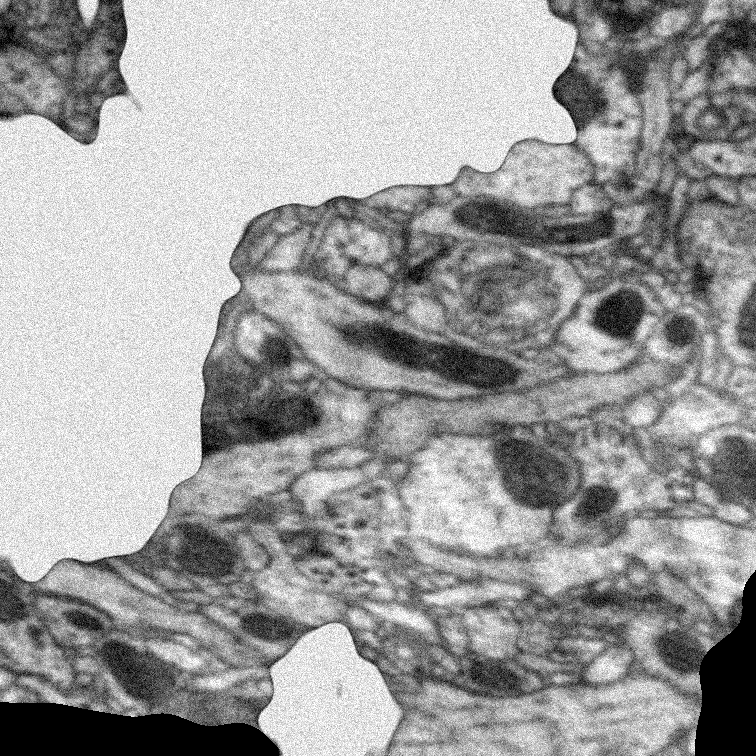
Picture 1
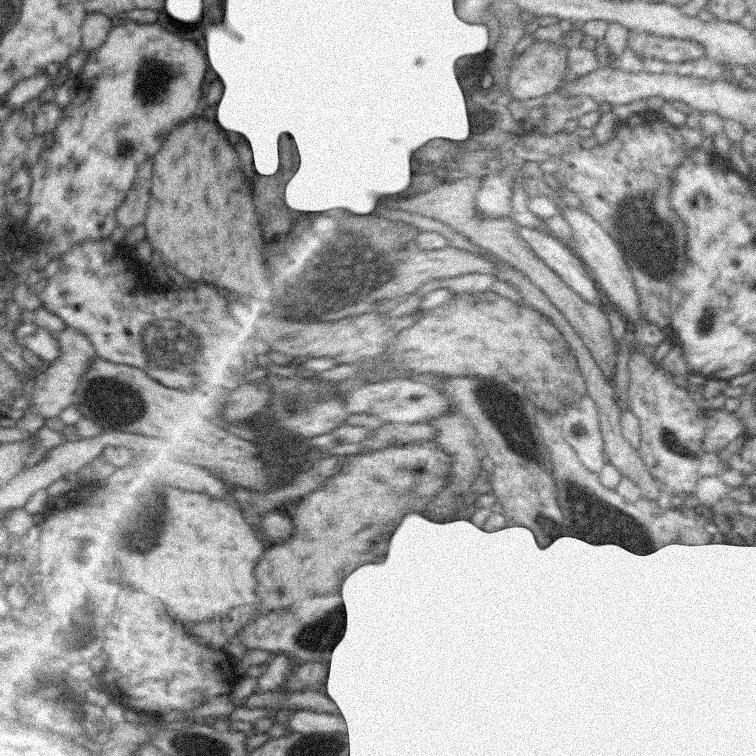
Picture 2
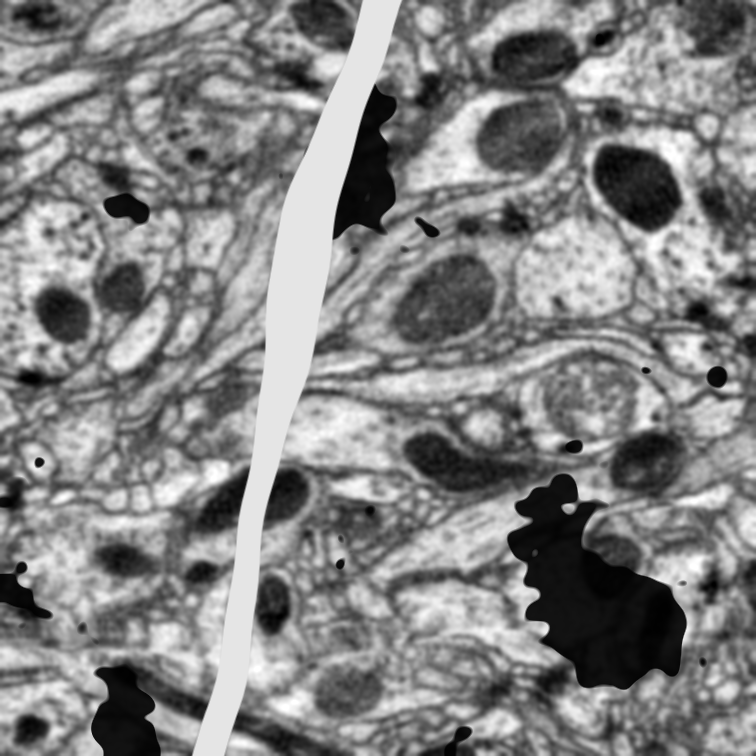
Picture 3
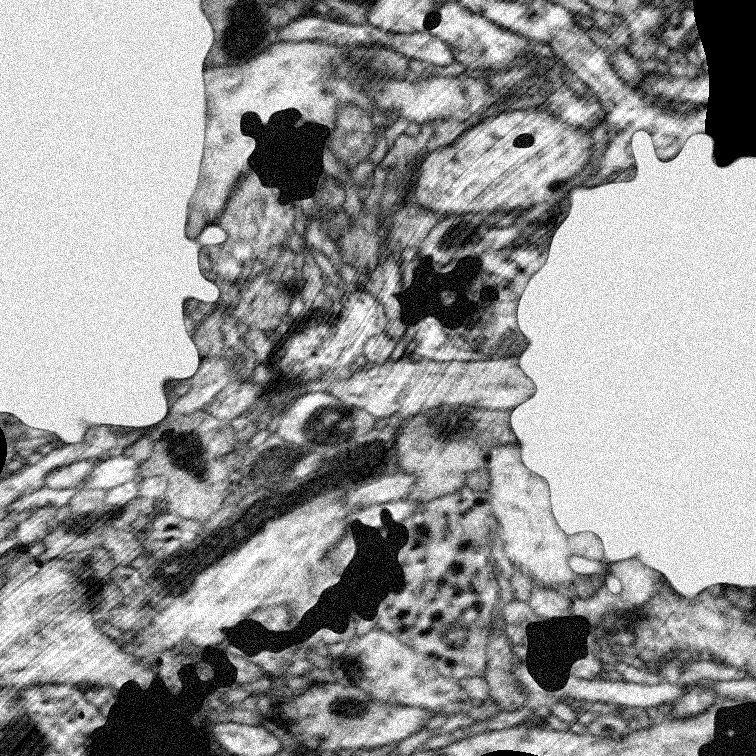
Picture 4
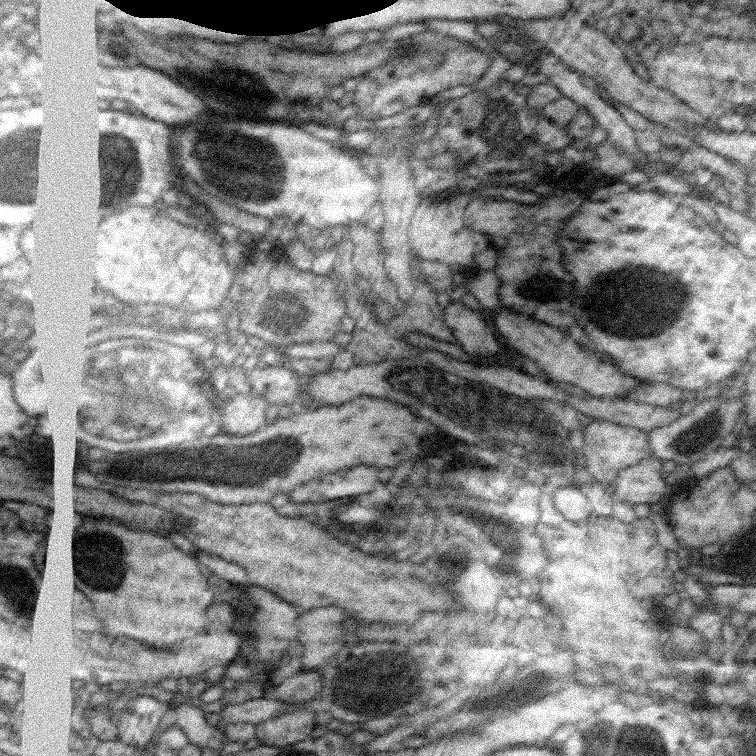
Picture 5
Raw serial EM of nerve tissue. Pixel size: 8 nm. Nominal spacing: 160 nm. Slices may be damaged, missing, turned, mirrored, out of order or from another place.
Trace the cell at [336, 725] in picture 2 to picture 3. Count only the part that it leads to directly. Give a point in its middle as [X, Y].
[497, 723]

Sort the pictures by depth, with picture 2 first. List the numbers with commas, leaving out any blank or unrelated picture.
2, 3, 5, 1, 4

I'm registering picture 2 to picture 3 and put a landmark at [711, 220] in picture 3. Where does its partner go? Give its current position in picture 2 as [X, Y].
[86, 93]

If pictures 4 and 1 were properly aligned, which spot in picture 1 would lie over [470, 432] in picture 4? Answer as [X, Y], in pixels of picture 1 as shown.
[412, 420]

